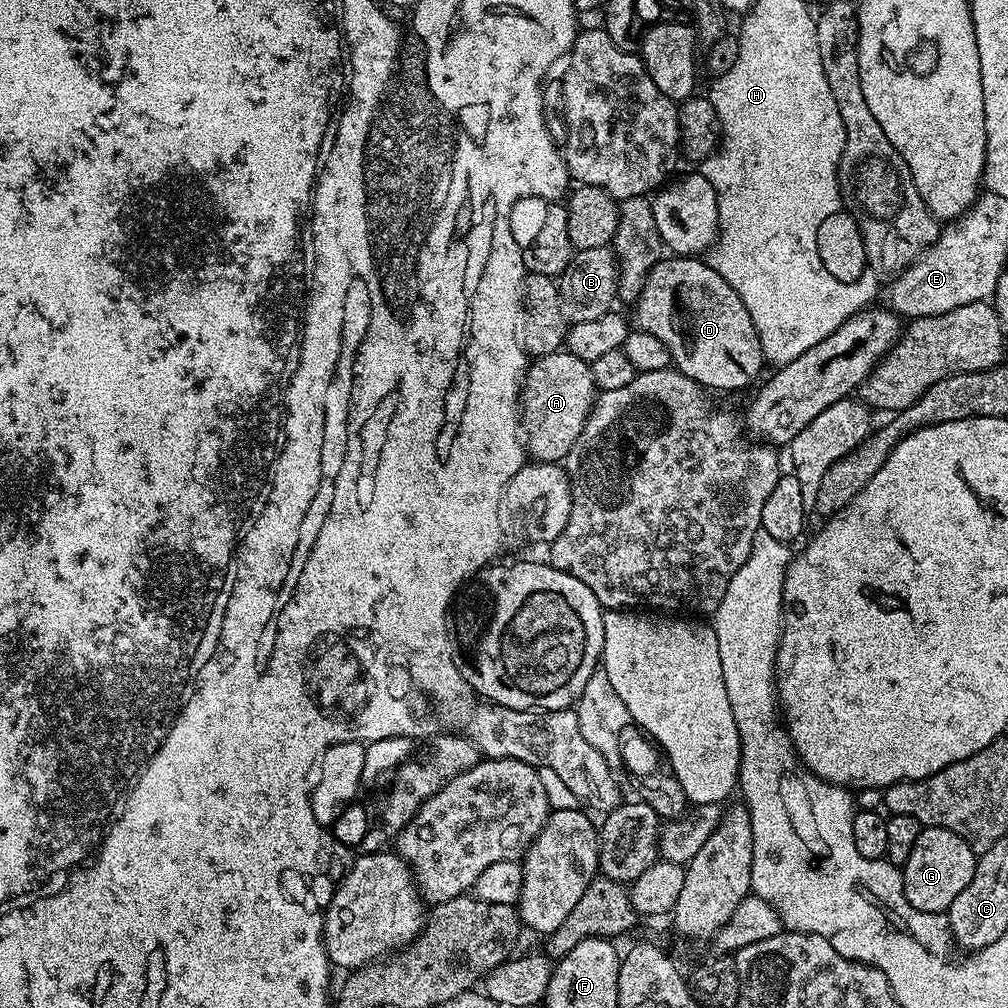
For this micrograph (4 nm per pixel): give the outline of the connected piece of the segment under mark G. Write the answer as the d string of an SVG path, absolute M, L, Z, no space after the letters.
M921 827L918 842L914 842L910 858L906 858L902 865L906 902L910 902L914 910L947 913L954 898L958 898L958 894L970 886L977 859L974 849L962 838L958 838L958 834L945 828Z

